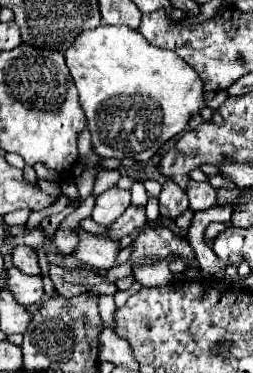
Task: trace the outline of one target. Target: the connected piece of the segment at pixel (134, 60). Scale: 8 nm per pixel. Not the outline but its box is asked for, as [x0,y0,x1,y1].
[65,25,229,161]

